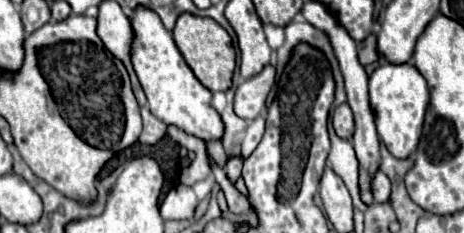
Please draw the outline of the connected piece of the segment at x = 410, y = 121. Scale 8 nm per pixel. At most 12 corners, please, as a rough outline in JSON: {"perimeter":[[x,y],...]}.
{"perimeter":[[411,64],[369,76],[381,142],[395,158],[417,150],[429,88]]}

